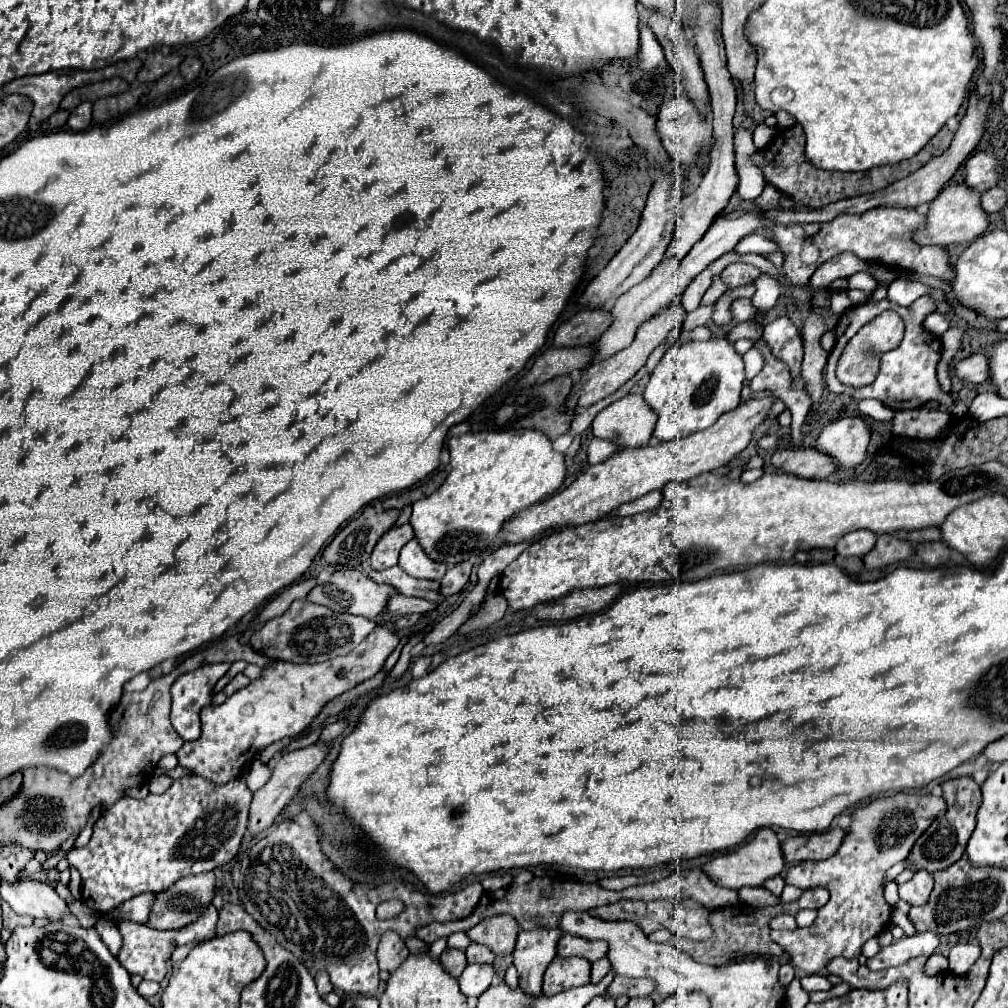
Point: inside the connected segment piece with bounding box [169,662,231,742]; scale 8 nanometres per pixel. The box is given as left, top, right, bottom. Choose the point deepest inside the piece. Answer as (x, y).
(191, 691)

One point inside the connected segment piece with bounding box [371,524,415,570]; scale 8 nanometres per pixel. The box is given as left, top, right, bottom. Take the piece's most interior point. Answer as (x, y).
(386, 553)

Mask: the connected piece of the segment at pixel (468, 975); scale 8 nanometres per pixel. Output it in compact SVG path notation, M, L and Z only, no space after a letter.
M469 964L463 974L459 976L459 990L469 998L469 996L479 996L487 986L491 986L491 976L493 976L493 966L483 966L483 964Z

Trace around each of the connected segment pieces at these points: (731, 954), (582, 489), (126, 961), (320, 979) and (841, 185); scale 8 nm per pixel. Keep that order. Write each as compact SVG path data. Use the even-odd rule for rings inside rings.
M809 888L801 894L799 900L791 902L791 904L779 904L779 906L763 906L763 908L755 908L751 904L739 902L733 906L725 906L725 908L717 908L709 914L709 924L713 928L713 936L709 940L687 940L681 936L671 936L671 942L685 954L689 954L695 962L701 964L709 964L709 966L723 966L731 960L735 960L737 956L781 956L783 948L779 944L773 944L769 940L769 920L773 916L777 916L779 912L789 912L789 914L797 914L797 910L801 908L821 908L825 902L829 900L829 892L825 888Z
M775 396L767 398L751 398L749 402L741 402L735 410L725 412L713 426L693 432L689 436L677 436L669 442L661 442L657 446L645 448L625 448L611 456L609 460L591 466L583 472L569 488L541 502L539 506L527 508L517 518L509 520L503 530L503 540L507 544L523 542L543 534L545 530L561 530L565 526L579 526L583 522L595 522L625 502L641 498L651 490L661 490L667 482L673 480L689 480L703 472L711 472L719 466L725 466L729 460L739 456L753 438L753 430L761 426L771 406L775 404Z
M209 904L203 910L201 920L195 920L191 926L185 926L183 930L177 932L159 932L159 930L151 930L145 924L135 924L135 922L119 922L119 930L123 934L123 950L119 954L119 962L125 970L129 970L129 974L139 974L145 980L153 980L153 982L161 982L165 978L165 962L171 956L171 952L177 946L189 944L189 942L201 942L213 936L215 932L215 922L217 922L217 910L213 904Z
M325 970L317 972L315 984L317 984L317 992L319 992L321 996L325 996L325 994L329 994L329 992L333 990L333 986L331 986L331 982L329 982L329 974L327 974Z
M795 124L793 128L787 128L787 130L779 132L773 138L773 144L767 146L765 150L757 152L753 156L753 160L763 170L767 182L773 184L779 192L791 196L795 200L795 206L827 206L827 204L843 200L843 198L853 198L853 196L869 194L869 192L875 192L875 190L883 190L889 184L893 184L901 178L907 178L909 174L913 174L915 170L925 166L927 160L943 154L949 148L951 140L953 140L953 132L947 126L943 126L943 130L939 130L939 134L919 154L915 154L911 160L903 160L899 164L889 164L889 166L877 166L877 168L871 168L871 170L865 170L865 172L833 172L833 170L815 168L807 160L807 156L803 152L805 134L803 134L803 128L799 124Z

